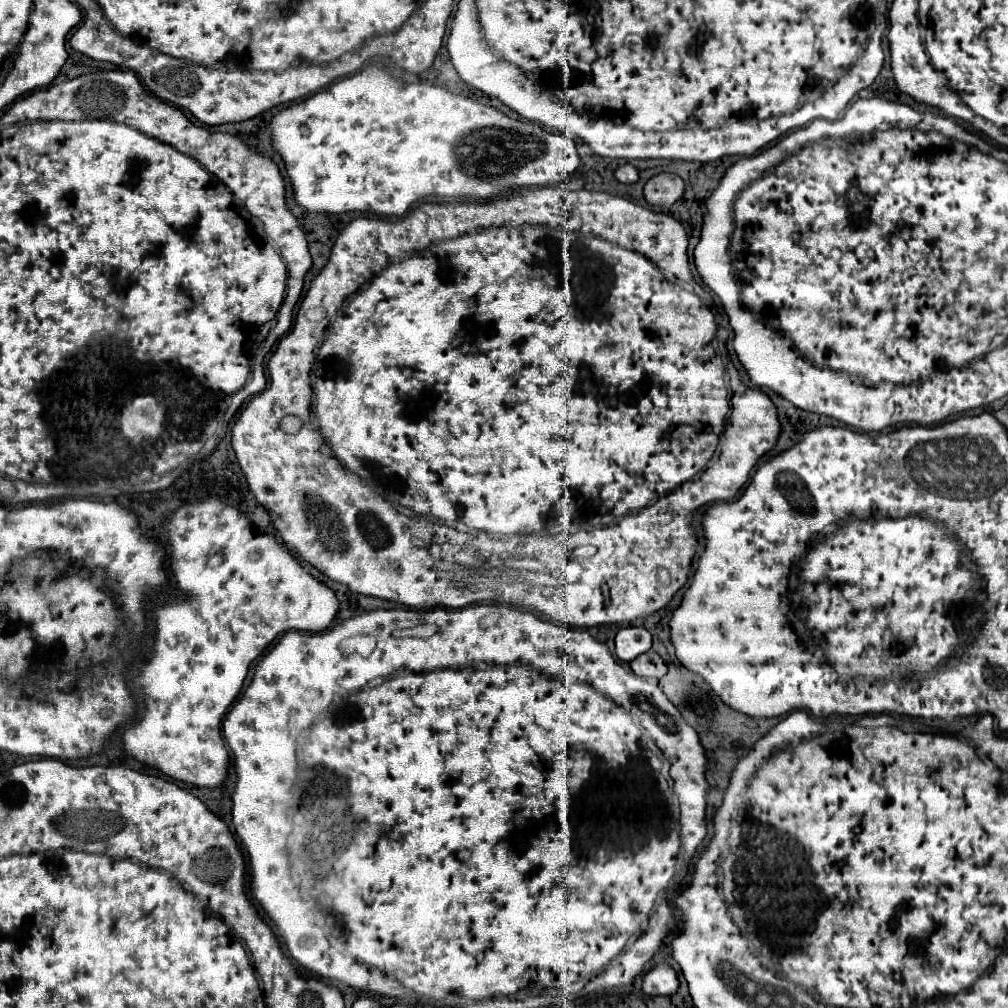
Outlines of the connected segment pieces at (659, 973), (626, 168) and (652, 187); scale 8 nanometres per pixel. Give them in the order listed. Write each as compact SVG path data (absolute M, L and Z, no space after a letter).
M656 964L646 976L644 976L644 984L642 990L646 994L674 994L680 986L678 974L668 966L668 964Z
M630 164L620 166L620 168L614 172L614 176L616 176L616 180L622 182L622 184L634 184L634 182L638 182L638 170L636 170L634 166L630 166Z
M670 172L652 176L644 186L644 200L652 206L672 206L684 194L684 180Z

